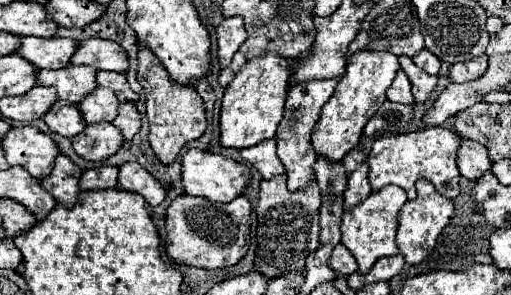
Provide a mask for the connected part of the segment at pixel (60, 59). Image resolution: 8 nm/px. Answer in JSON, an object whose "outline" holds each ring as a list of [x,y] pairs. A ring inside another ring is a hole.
{"outline":[[[21,37],[21,47],[17,49],[17,53],[37,69],[61,69],[69,63],[75,47],[77,43],[73,39]]]}

